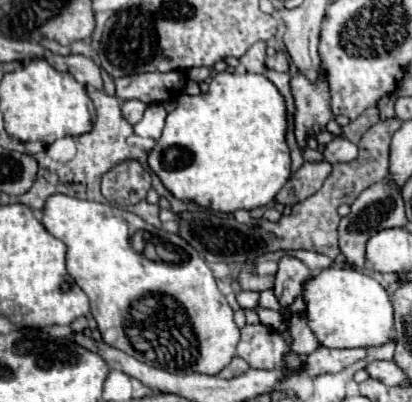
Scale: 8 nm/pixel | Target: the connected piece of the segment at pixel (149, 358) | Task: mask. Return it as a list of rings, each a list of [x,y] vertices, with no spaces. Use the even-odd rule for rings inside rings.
[[[54,195],[50,197],[50,201],[46,201],[46,209],[44,209],[44,217],[42,217],[42,225],[60,241],[66,243],[68,253],[66,253],[66,267],[68,273],[74,277],[74,281],[78,283],[78,287],[88,295],[90,305],[92,305],[92,315],[98,323],[98,329],[102,333],[104,343],[114,345],[116,349],[122,349],[124,353],[130,353],[132,357],[136,357],[138,361],[146,363],[146,365],[154,365],[158,369],[166,369],[170,373],[204,373],[204,375],[218,375],[236,355],[236,345],[240,341],[240,329],[234,323],[234,311],[230,309],[230,305],[226,303],[226,297],[220,293],[216,279],[210,271],[210,267],[206,265],[206,261],[198,255],[198,251],[194,247],[190,247],[186,241],[182,241],[178,235],[168,233],[164,237],[164,233],[160,229],[154,229],[152,225],[148,225],[144,219],[140,219],[138,215],[124,211],[120,207],[114,205],[104,205],[104,203],[96,203],[96,201],[82,201],[76,197],[66,197],[66,195]]]

